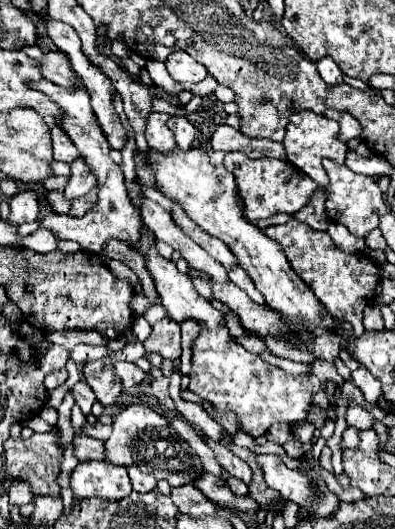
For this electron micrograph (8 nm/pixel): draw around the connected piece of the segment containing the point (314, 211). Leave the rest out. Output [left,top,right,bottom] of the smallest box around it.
[294,191,328,231]

